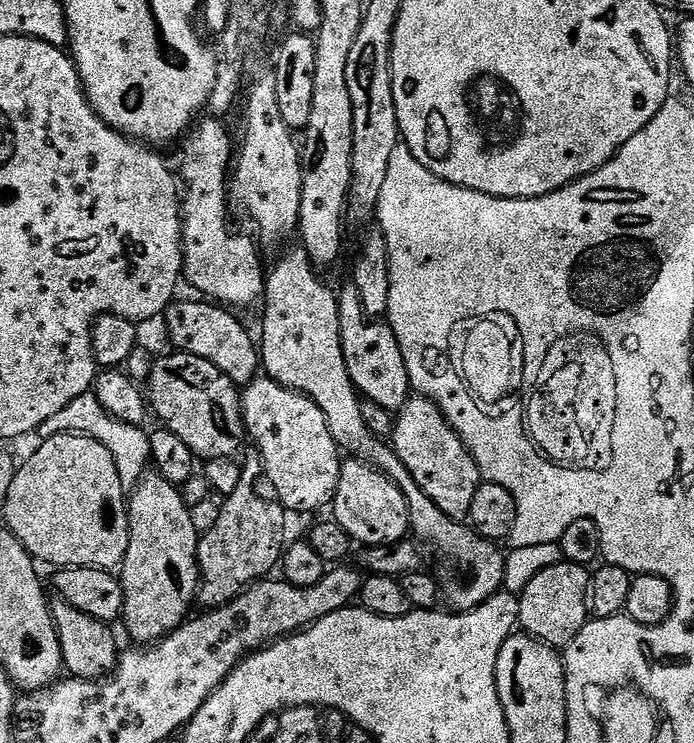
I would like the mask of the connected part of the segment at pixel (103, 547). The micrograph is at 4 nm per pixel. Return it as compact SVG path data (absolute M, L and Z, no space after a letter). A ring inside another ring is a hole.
M61 434L43 441L39 445L41 448L29 458L21 463L14 474L14 482L10 482L10 494L6 494L6 502L2 505L4 512L3 523L22 542L22 546L32 559L41 565L53 564L53 569L64 568L100 568L107 570L119 569L120 563L126 558L126 546L130 542L130 530L128 529L128 500L126 499L126 489L122 486L122 478L118 478L118 466L114 466L114 458L102 442L98 442L89 436L74 436L71 434Z

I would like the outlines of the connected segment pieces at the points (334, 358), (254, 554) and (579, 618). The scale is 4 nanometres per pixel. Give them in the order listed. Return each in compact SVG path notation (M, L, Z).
M296 246L277 262L276 269L263 281L262 297L268 302L264 310L264 329L260 336L258 332L263 375L310 397L318 410L326 414L336 447L380 469L396 483L406 498L409 529L421 545L427 546L430 552L432 547L436 555L434 579L440 585L443 603L456 614L474 610L501 591L505 553L499 552L493 541L479 536L467 523L442 514L442 510L426 498L391 447L367 428L360 409L361 397L346 370L340 341L340 301L337 293L320 281L319 275L303 247Z
M252 454L248 461L243 461L243 472L238 488L234 490L223 501L220 508L220 517L212 524L212 529L206 531L200 537L197 560L200 562L200 590L198 593L199 603L205 609L220 608L223 604L228 604L237 594L244 591L250 584L255 584L258 580L263 580L269 575L272 567L279 565L282 560L282 553L286 547L284 540L284 516L286 509L283 504L275 499L267 500L264 496L256 493L256 483L262 480L262 465L259 455Z
M561 562L542 570L542 574L538 574L538 578L534 578L534 582L519 593L519 627L543 644L551 644L557 650L563 649L579 632L585 631L587 624L584 623L589 623L589 583L589 569L582 564Z

